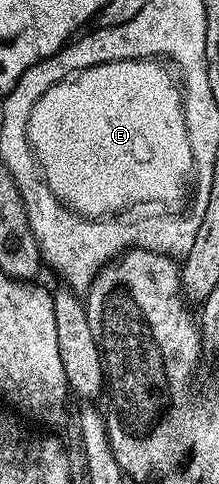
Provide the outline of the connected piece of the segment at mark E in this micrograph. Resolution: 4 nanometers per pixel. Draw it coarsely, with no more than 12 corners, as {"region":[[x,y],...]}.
{"region":[[154,58],[78,70],[26,130],[76,210],[180,198],[189,150]]}

